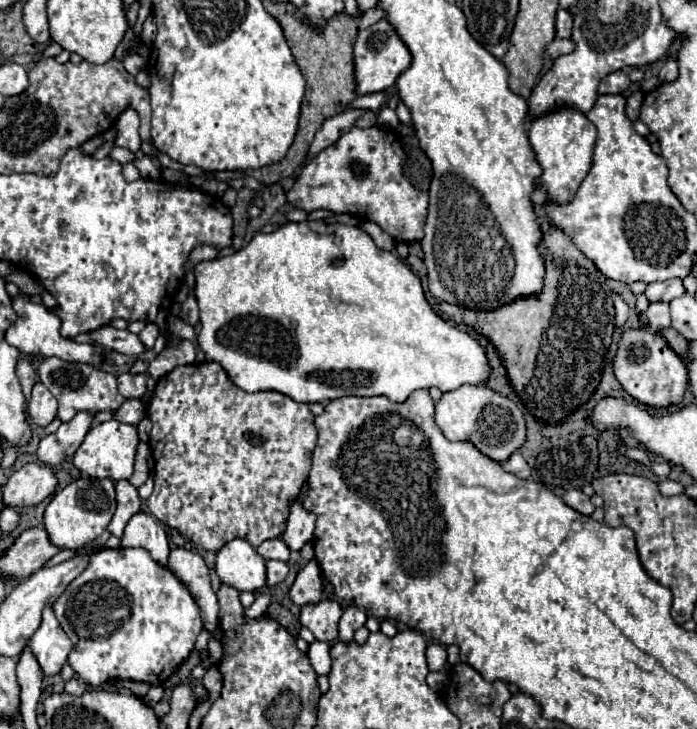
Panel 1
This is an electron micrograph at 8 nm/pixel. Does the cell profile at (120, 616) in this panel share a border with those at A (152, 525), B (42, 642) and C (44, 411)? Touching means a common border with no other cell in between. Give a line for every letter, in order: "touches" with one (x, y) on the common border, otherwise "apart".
A: touches (148, 551)
B: touches (64, 632)
C: apart

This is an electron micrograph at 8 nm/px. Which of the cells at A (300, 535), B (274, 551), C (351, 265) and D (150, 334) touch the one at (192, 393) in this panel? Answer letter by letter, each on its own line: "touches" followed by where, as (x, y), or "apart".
A: touches (288, 516)
B: touches (268, 539)
C: touches (255, 391)
D: apart

